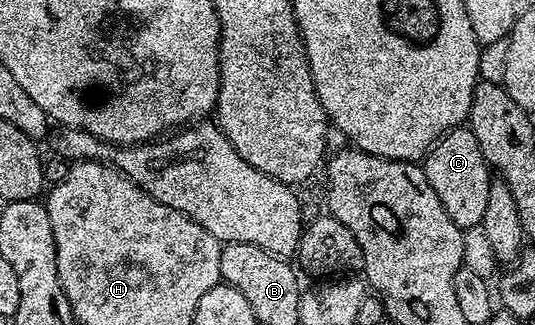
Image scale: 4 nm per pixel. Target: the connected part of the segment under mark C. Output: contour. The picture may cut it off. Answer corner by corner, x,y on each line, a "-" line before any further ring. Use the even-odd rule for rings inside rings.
470,127
452,128
444,134
427,153
421,167
429,178
429,186
437,190
437,198
441,198
441,206
445,206
449,218
453,218
453,222
457,222
457,226
464,230
478,229
482,225
485,206
489,202
493,172

